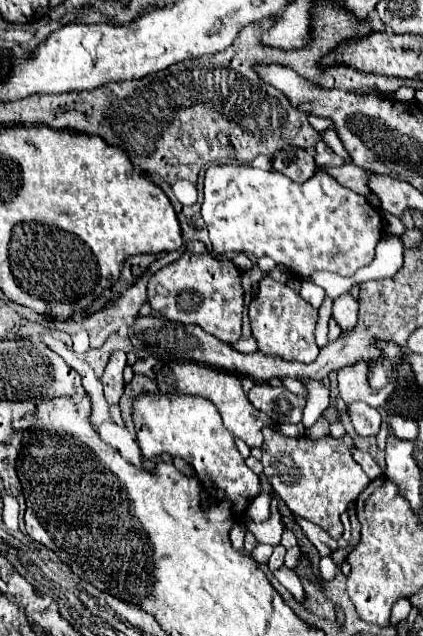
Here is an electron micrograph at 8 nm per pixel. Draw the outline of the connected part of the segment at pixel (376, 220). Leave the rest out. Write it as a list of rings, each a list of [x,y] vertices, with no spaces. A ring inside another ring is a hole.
[[[211,166],[205,174],[205,200],[203,200],[203,206],[201,206],[201,216],[203,216],[203,222],[209,230],[209,238],[211,238],[211,246],[213,246],[213,252],[215,254],[227,254],[227,252],[251,252],[255,254],[257,258],[261,256],[271,256],[279,266],[285,266],[289,272],[293,274],[311,274],[311,272],[319,272],[319,270],[327,270],[327,272],[335,272],[339,276],[353,276],[359,268],[371,264],[373,260],[373,254],[375,254],[375,246],[377,242],[381,240],[381,230],[383,230],[383,224],[381,224],[381,214],[377,210],[373,210],[365,196],[361,194],[355,194],[353,190],[347,190],[343,186],[339,186],[335,182],[335,178],[331,178],[327,172],[323,170],[317,170],[313,178],[309,178],[309,182],[305,184],[295,184],[291,182],[289,178],[283,178],[279,172],[275,170],[261,170],[261,168],[247,168],[247,166]]]

